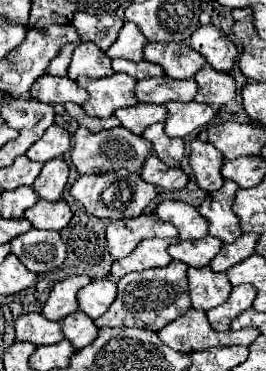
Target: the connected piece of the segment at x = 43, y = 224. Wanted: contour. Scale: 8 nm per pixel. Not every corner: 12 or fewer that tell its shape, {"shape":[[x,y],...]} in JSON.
{"shape":[[38,200],[24,216],[34,228],[62,230],[72,220],[64,200]]}

